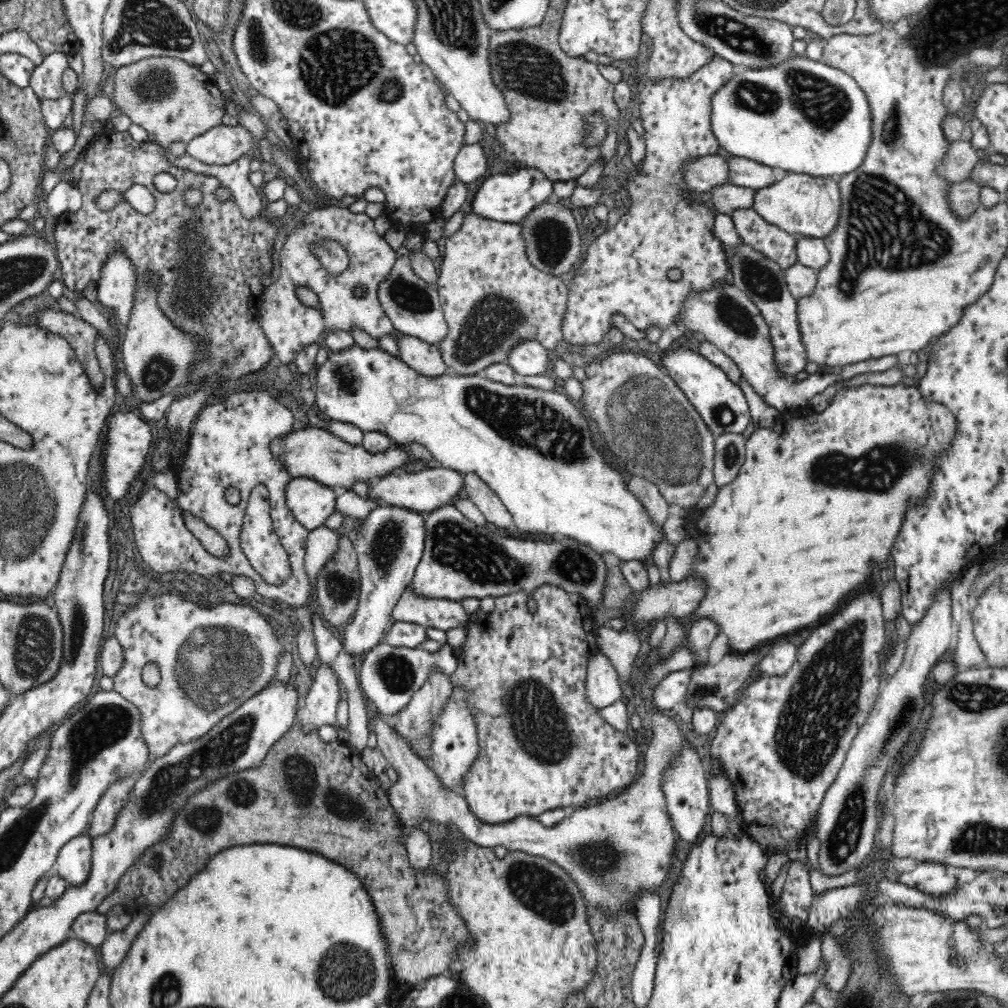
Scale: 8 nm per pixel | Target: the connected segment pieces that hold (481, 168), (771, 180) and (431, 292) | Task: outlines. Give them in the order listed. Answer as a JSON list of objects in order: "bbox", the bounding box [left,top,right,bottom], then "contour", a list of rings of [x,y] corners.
[{"bbox":[455,143,490,183],"contour":[[[480,143],[464,145],[455,158],[456,175],[459,181],[471,183],[486,176],[490,158]]]},{"bbox":[729,156,782,191],"contour":[[[734,156],[729,157],[732,170],[732,183],[744,188],[752,188],[754,191],[766,190],[782,180],[782,174],[775,169]]]},{"bbox":[379,242,450,346],"contour":[[[404,242],[396,252],[395,267],[386,278],[386,282],[380,284],[379,298],[384,309],[387,310],[388,317],[400,335],[414,337],[429,345],[440,346],[447,339],[450,329],[441,306],[439,292],[414,274]]]}]

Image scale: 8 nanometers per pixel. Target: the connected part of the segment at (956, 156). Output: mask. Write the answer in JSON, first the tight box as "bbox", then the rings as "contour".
{"bbox":[947,141,984,183],"contour":[[[964,141],[952,142],[951,158],[947,160],[948,181],[960,183],[974,178],[976,167],[984,160],[983,151]]]}

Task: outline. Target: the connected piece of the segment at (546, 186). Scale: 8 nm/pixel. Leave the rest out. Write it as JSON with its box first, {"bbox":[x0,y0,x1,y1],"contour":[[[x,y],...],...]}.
{"bbox":[473,167,556,224],"contour":[[[517,167],[514,173],[502,173],[488,177],[484,181],[473,201],[473,212],[484,214],[484,217],[492,220],[508,221],[512,224],[521,223],[544,204],[555,201],[555,186],[556,182],[546,177],[544,172]]]}

